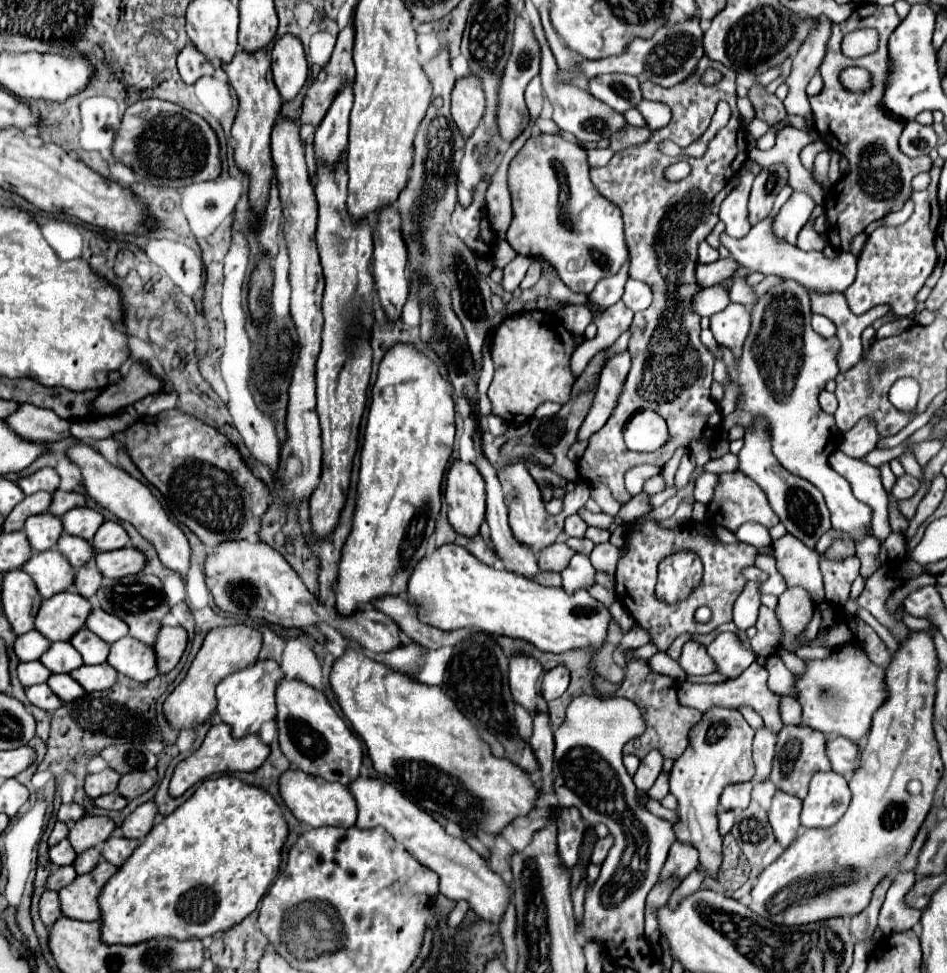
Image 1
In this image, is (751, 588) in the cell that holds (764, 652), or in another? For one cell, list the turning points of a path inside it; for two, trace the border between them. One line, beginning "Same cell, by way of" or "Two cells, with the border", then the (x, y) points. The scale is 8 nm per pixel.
Two cells, with the border (755, 626), (757, 623), (757, 619), (759, 618), (757, 612), (761, 608), (762, 604)

